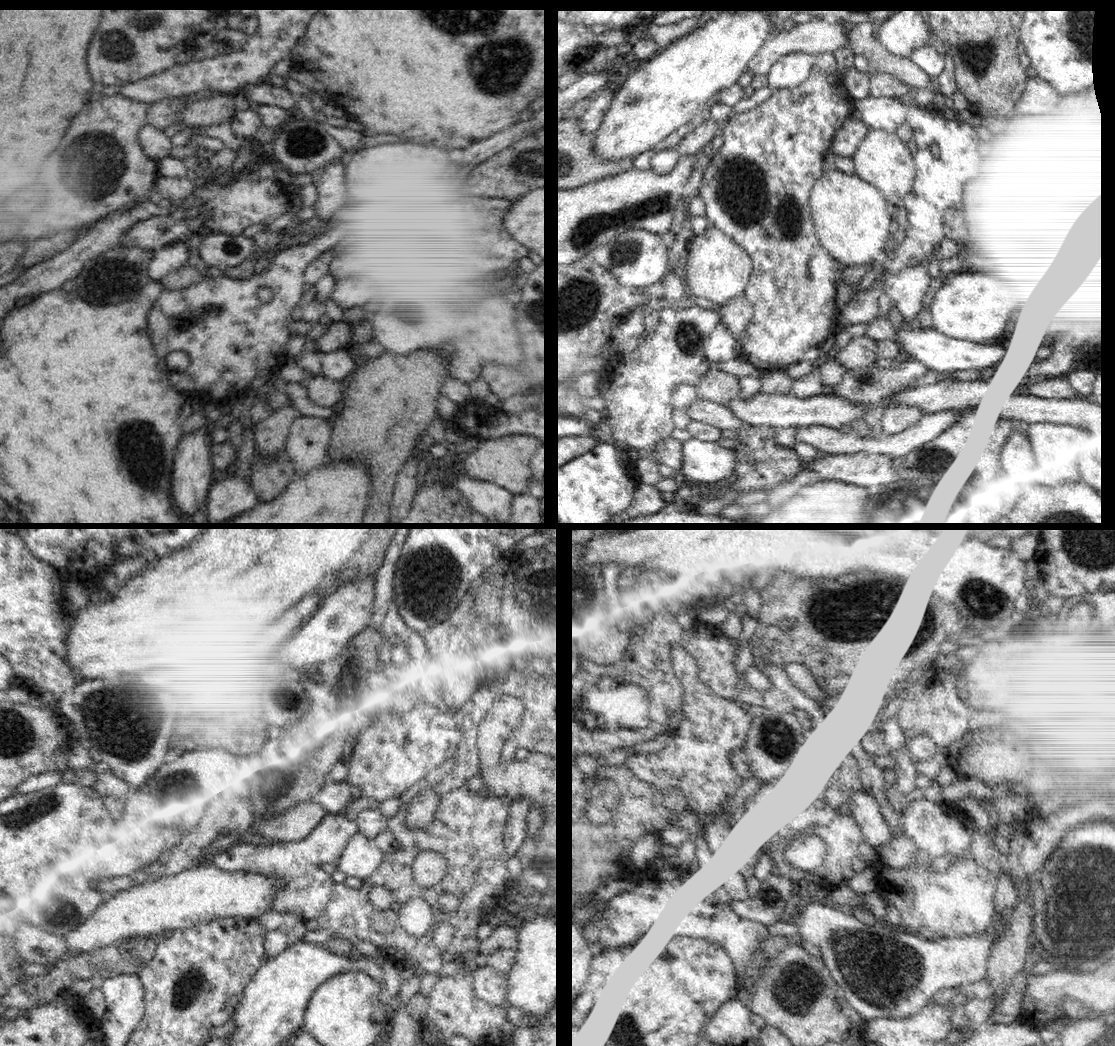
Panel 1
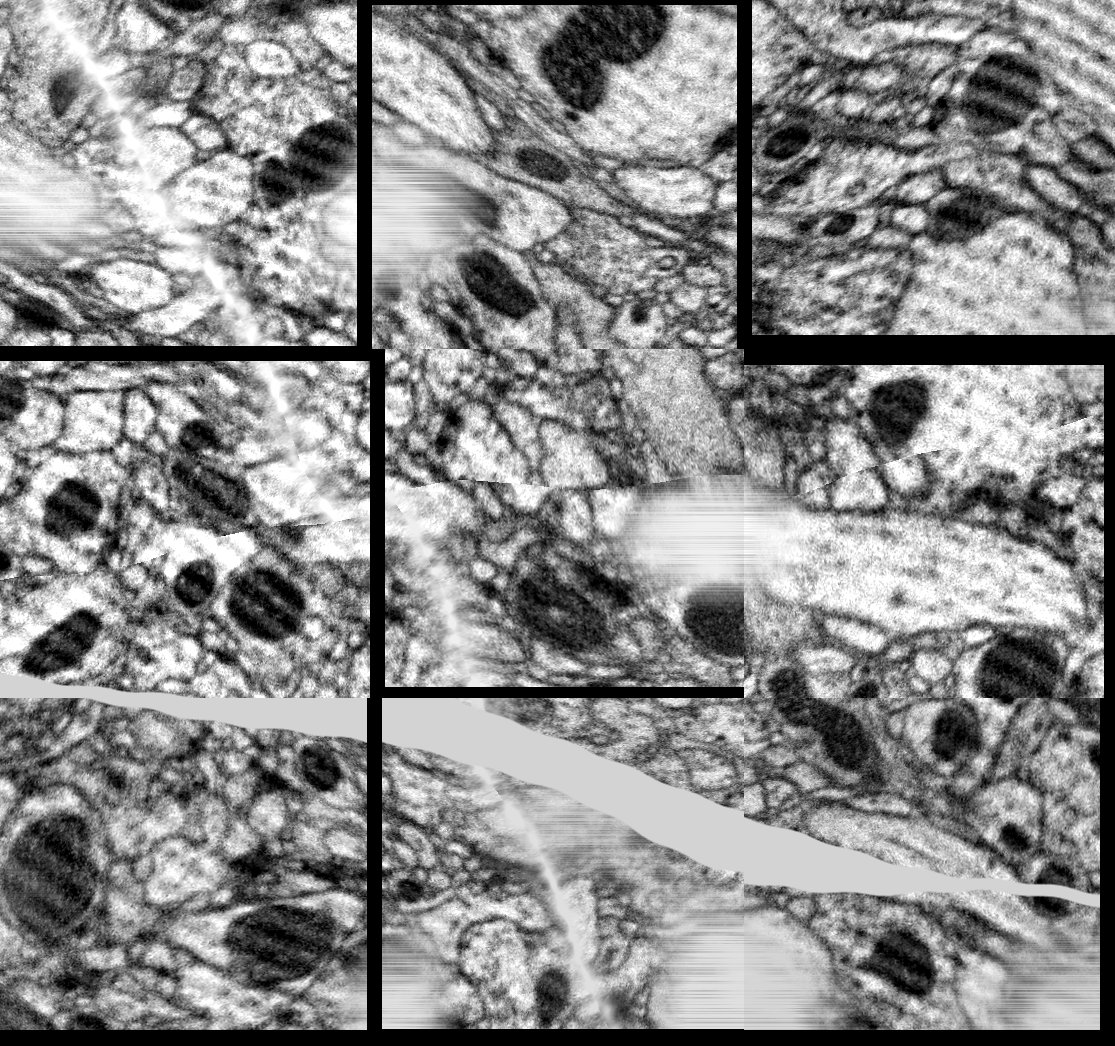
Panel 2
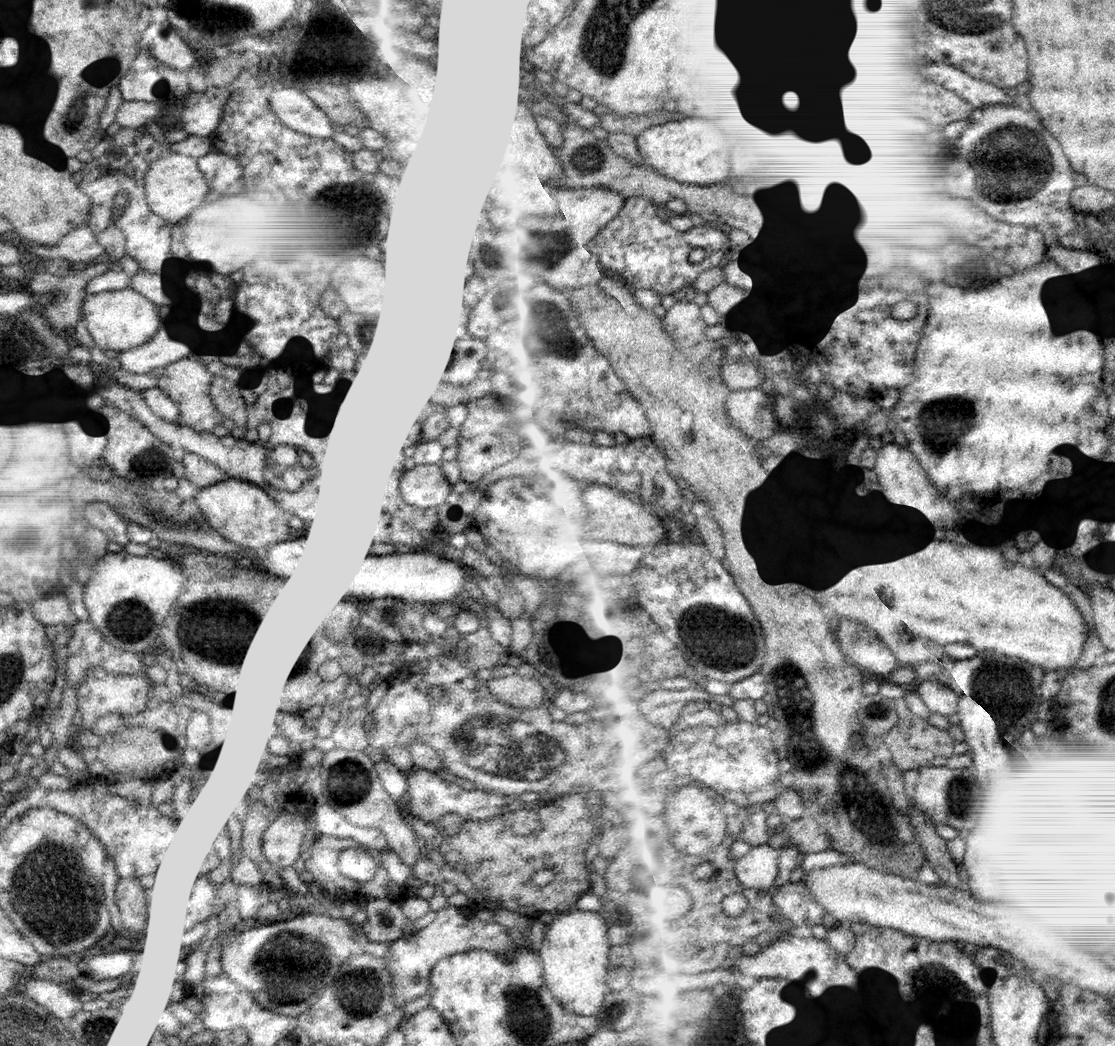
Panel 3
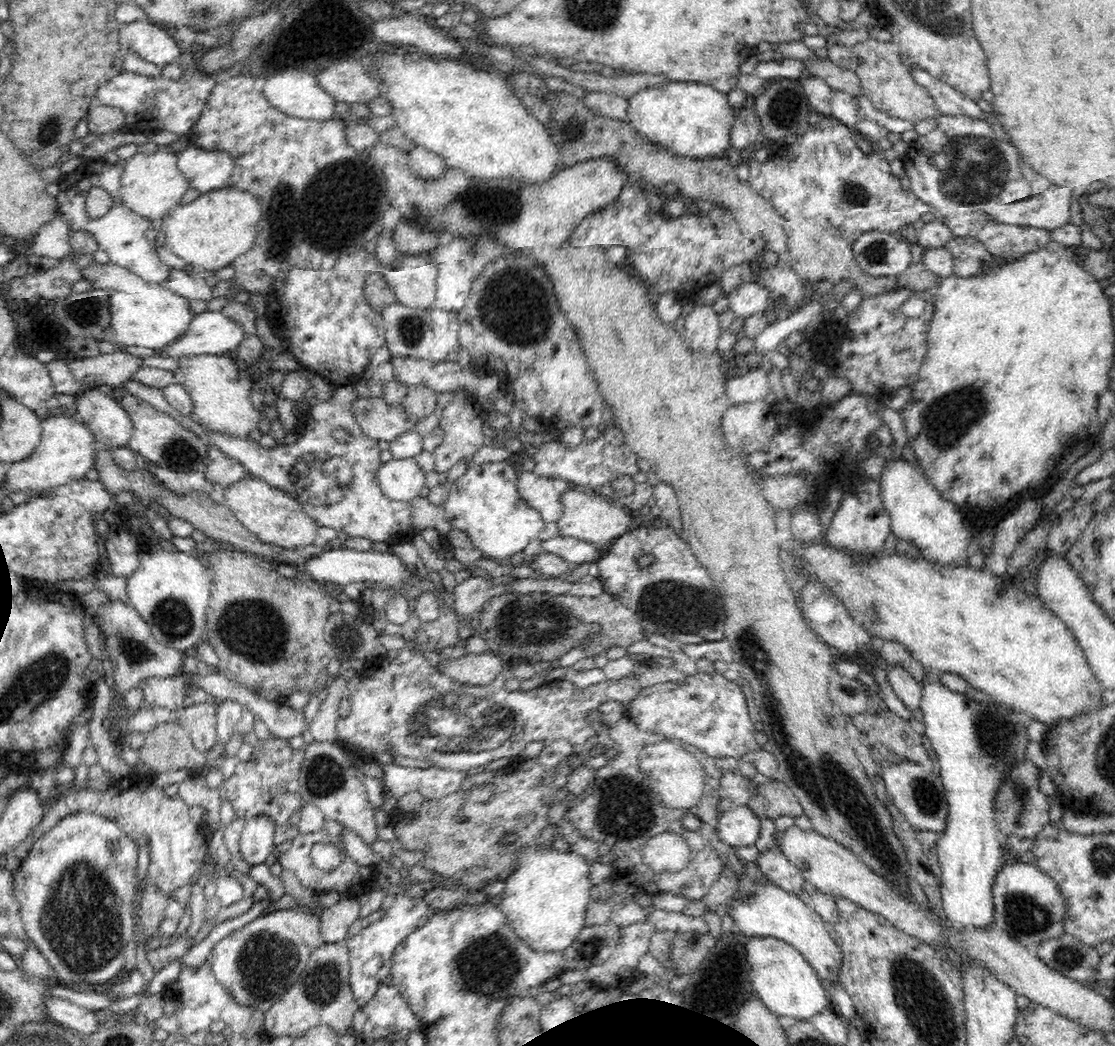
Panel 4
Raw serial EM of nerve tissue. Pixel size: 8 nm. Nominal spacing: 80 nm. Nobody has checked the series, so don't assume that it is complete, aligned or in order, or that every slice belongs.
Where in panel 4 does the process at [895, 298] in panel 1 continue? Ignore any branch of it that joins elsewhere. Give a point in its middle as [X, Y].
[110, 276]

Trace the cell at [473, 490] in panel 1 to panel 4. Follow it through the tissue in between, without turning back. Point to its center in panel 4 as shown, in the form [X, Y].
[581, 553]

